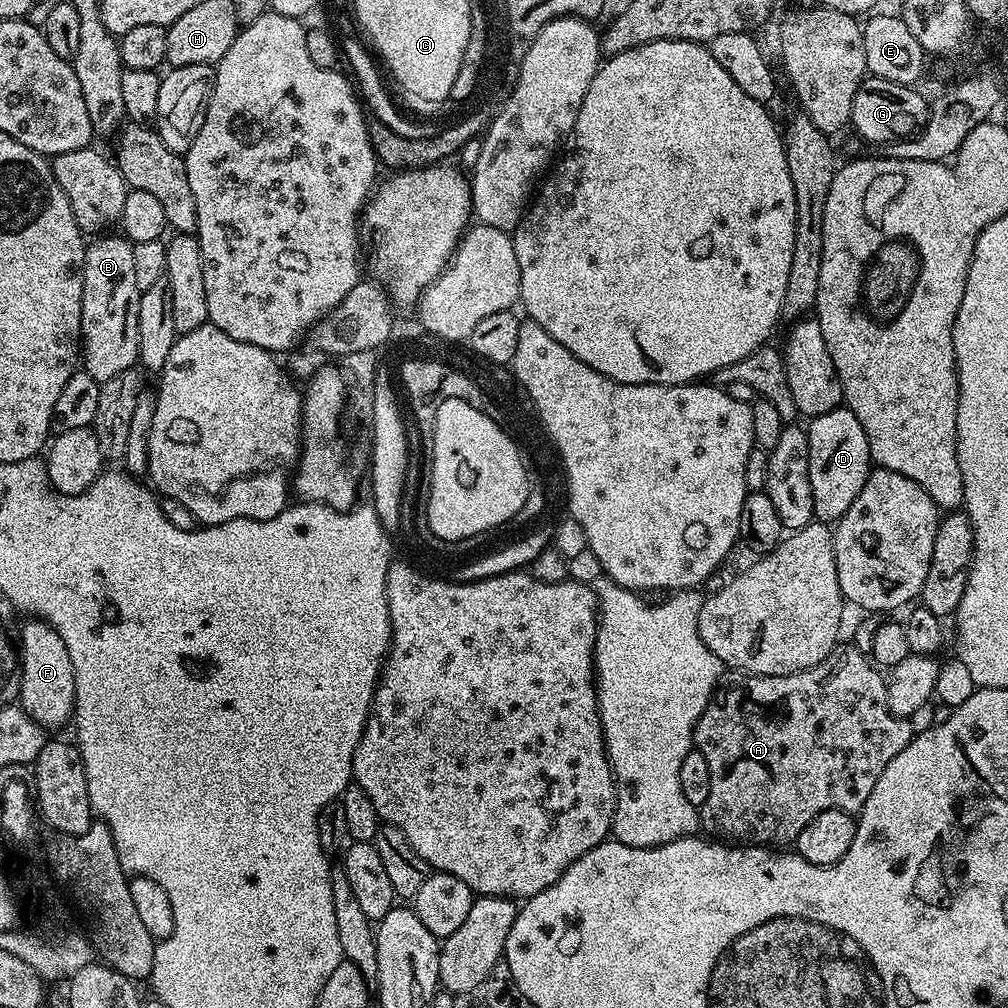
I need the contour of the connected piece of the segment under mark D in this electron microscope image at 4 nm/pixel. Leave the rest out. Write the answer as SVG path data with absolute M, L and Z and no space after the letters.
M847 406L830 410L830 414L811 417L806 431L810 450L810 490L814 494L812 514L819 523L832 526L842 518L842 514L846 514L846 510L850 510L850 506L854 506L854 498L862 494L862 486L866 486L866 478L874 467L874 461L862 422L854 418Z

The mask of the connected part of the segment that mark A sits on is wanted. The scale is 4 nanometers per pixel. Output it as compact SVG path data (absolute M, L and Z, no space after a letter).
M849 642L845 646L837 646L821 664L808 668L805 672L791 672L785 676L753 676L739 670L728 670L721 675L716 691L712 694L712 701L698 718L694 729L695 751L706 758L710 766L710 798L698 809L700 814L700 828L716 838L723 838L728 842L739 842L744 846L788 846L802 834L802 830L822 810L837 808L843 812L859 813L866 798L874 790L874 782L886 770L888 763L894 759L903 748L910 743L914 735L914 724L911 719L896 716L888 705L888 686L881 669L873 664L865 653L857 650L855 643Z

